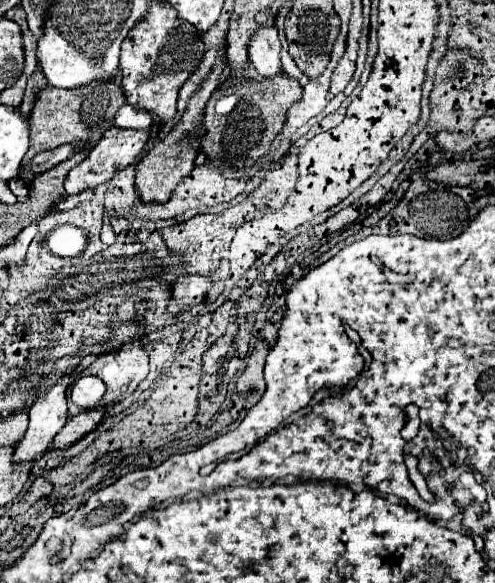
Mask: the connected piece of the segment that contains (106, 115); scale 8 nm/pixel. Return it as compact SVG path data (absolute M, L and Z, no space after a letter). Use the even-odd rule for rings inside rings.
M94 81L94 85L76 91L54 89L48 85L36 99L30 115L30 123L32 123L30 149L22 165L30 163L34 155L56 149L66 143L82 143L84 149L80 153L90 153L98 145L98 141L114 127L114 115L124 103L126 99L122 95L122 89L114 81Z

